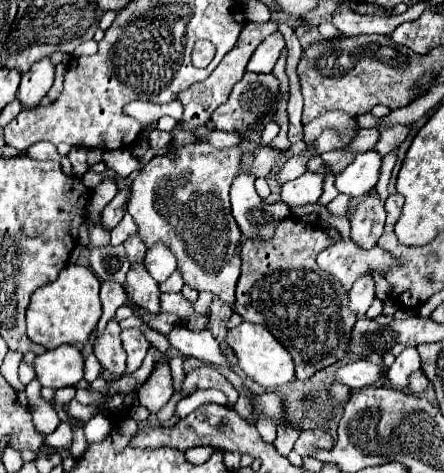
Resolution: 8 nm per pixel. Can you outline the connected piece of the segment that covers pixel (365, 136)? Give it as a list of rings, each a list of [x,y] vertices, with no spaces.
[[[365,128],[365,130],[357,132],[357,136],[347,146],[347,150],[353,152],[353,154],[361,154],[361,152],[371,150],[375,142],[377,142],[377,130],[375,128]]]

